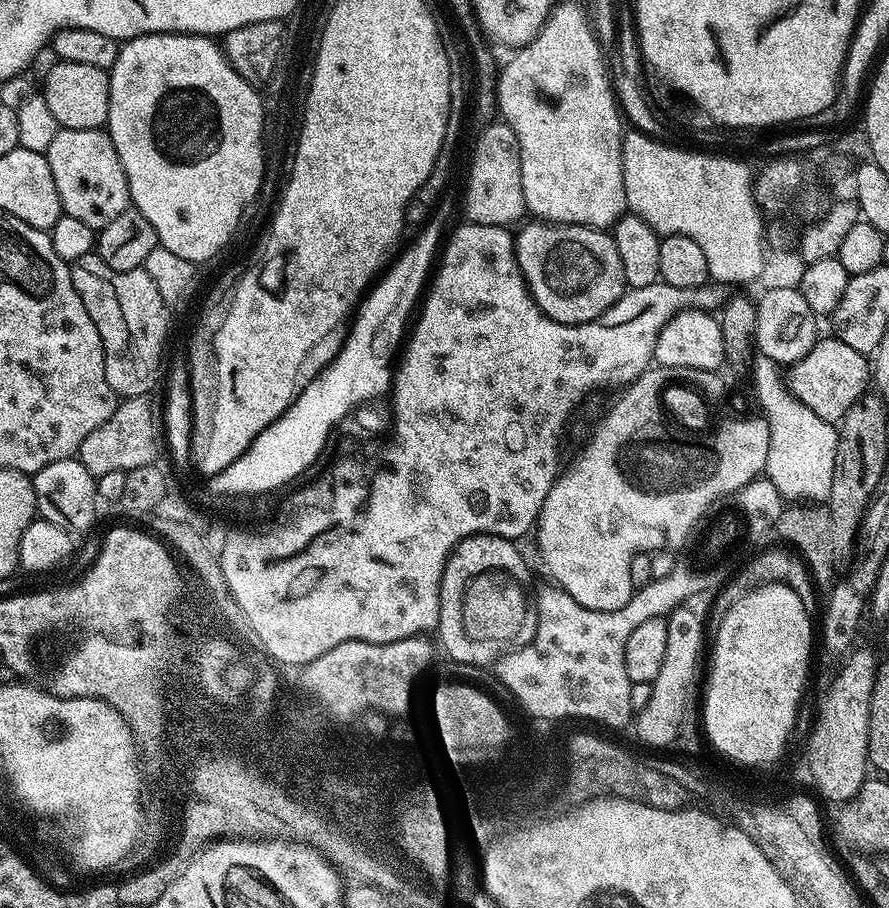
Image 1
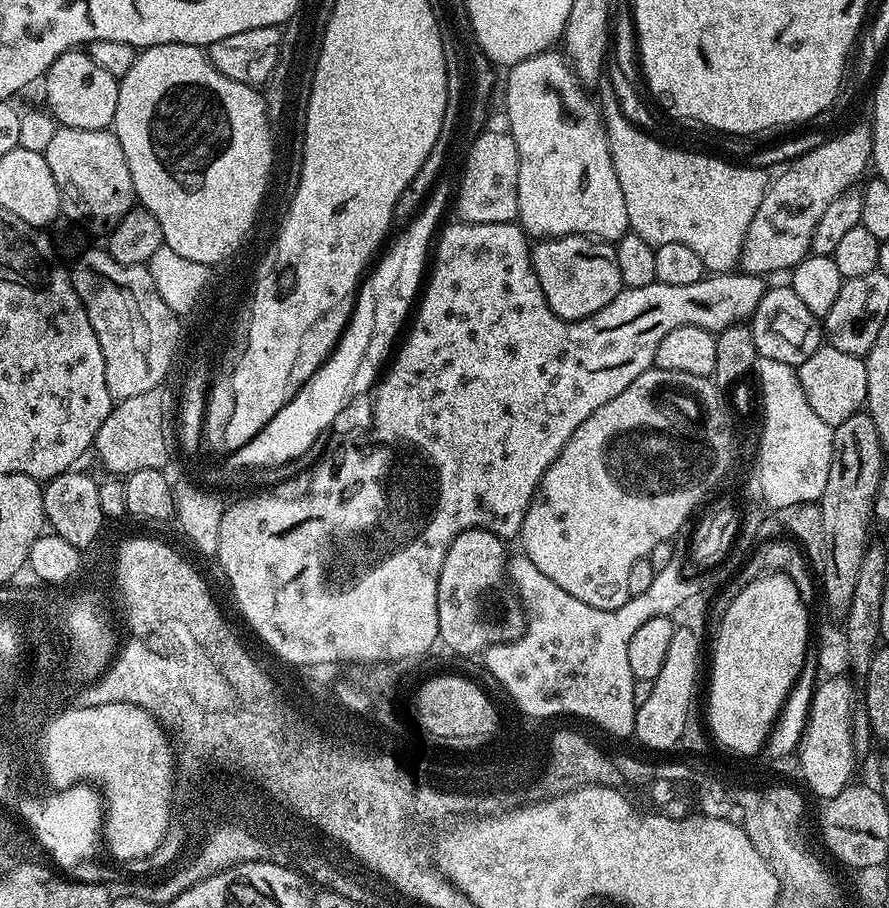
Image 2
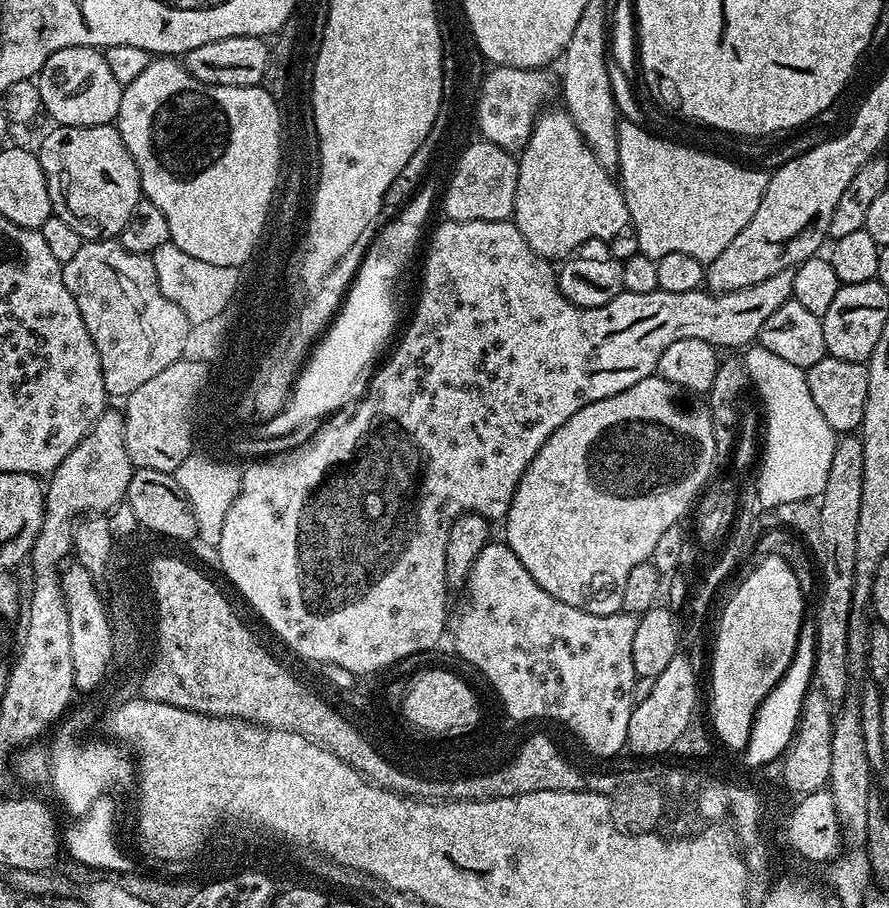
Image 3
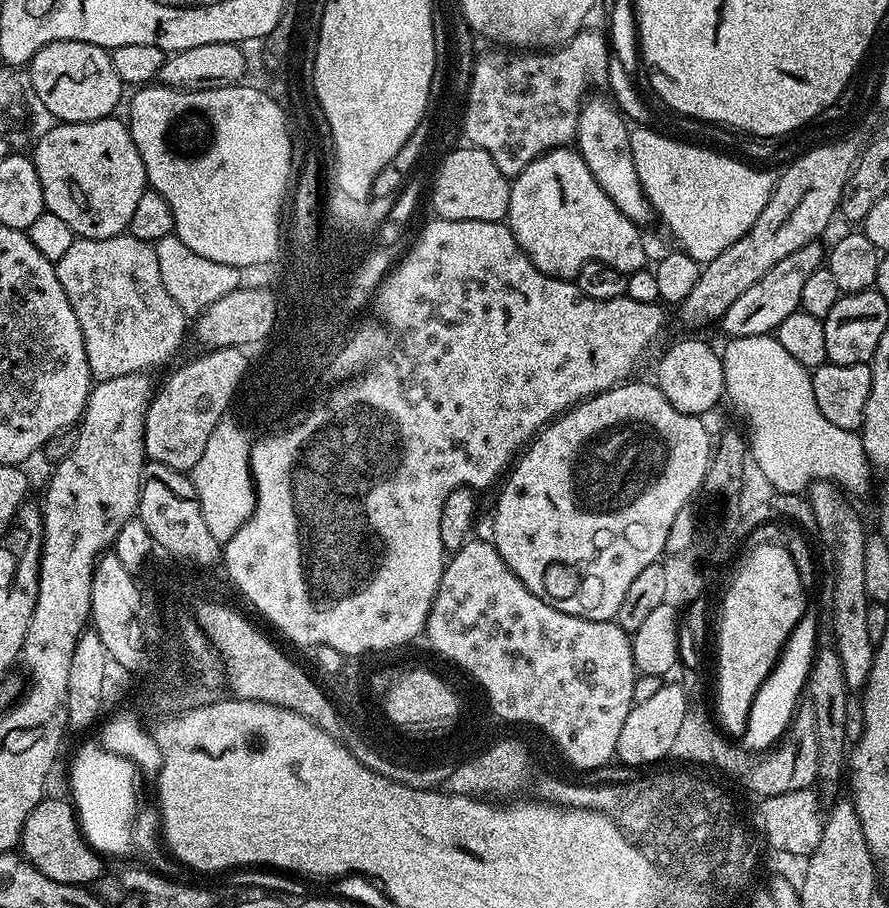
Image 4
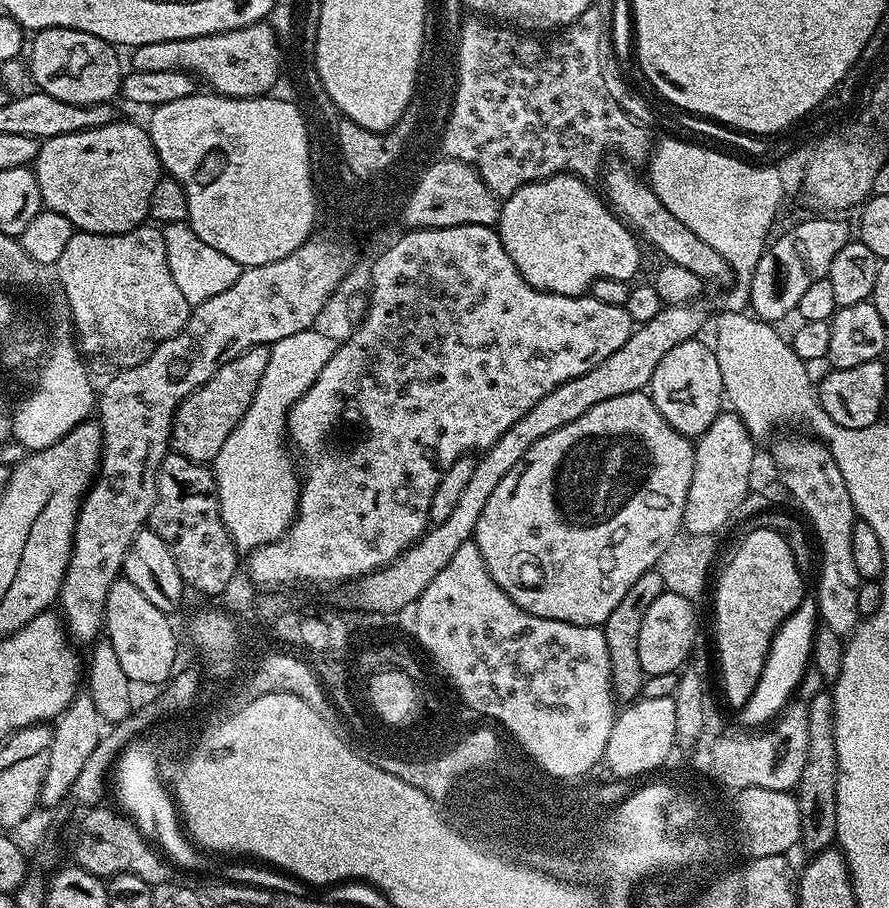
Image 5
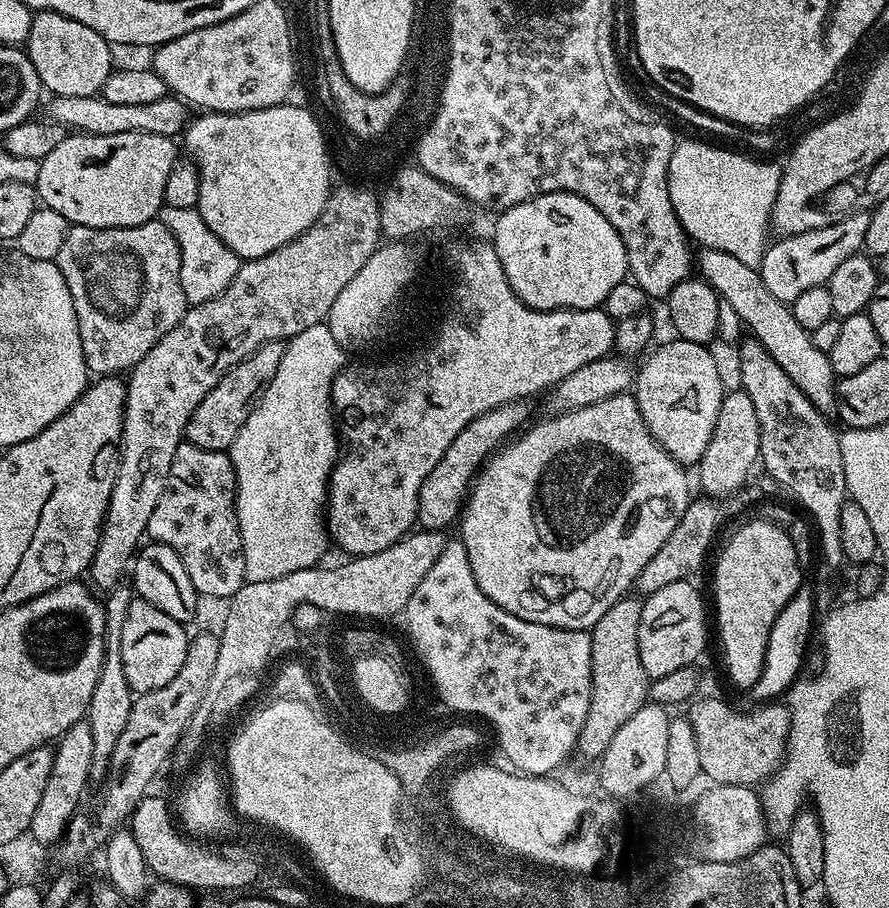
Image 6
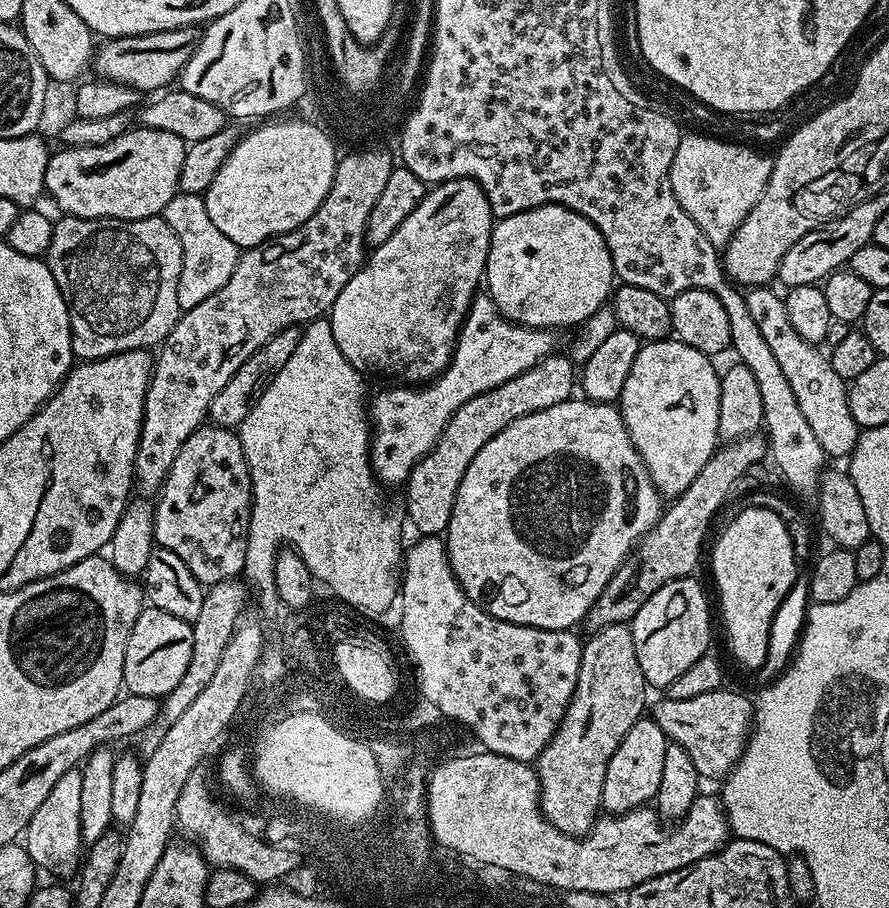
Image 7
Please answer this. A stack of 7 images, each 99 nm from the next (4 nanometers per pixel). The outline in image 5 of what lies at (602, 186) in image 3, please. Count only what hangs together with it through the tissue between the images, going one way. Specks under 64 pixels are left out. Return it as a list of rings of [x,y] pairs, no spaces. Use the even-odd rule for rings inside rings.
[[[561,174],[545,180],[535,180],[532,184],[522,185],[513,196],[507,197],[500,205],[498,231],[502,246],[506,246],[506,254],[510,254],[510,262],[514,262],[514,266],[518,266],[518,274],[522,274],[522,278],[526,278],[526,282],[530,282],[530,286],[534,286],[540,292],[553,292],[563,296],[582,296],[591,289],[593,282],[602,278],[618,278],[629,282],[637,279],[635,276],[636,271],[640,268],[640,246],[642,247],[637,233],[629,228],[599,195],[596,197],[588,188],[591,187],[579,176]]]

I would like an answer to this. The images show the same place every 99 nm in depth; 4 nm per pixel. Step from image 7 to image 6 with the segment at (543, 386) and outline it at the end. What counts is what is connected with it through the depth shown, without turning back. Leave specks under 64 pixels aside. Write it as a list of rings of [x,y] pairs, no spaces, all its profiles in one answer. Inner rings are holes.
[[[528,400],[506,402],[470,422],[454,442],[450,442],[450,450],[430,470],[426,482],[422,482],[420,491],[420,509],[416,511],[419,527],[425,532],[444,532],[455,525],[462,515],[466,497],[482,467],[482,465],[511,437],[517,433],[528,418]]]

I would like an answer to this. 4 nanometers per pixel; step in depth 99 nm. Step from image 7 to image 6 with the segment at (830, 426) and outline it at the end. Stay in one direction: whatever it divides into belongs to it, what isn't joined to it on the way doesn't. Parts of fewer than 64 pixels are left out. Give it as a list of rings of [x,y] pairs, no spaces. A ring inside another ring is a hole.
[[[700,248],[695,253],[694,264],[699,279],[708,283],[727,307],[728,304],[732,307],[733,314],[752,331],[749,333],[772,355],[774,362],[790,374],[794,386],[798,386],[798,390],[802,390],[820,412],[831,413],[836,406],[838,377],[830,366],[828,353],[814,346],[812,333],[798,326],[798,318],[794,318],[791,307],[766,290],[766,282],[762,282],[759,271],[731,254],[722,254],[713,248]]]

